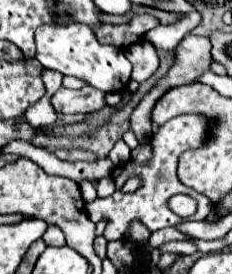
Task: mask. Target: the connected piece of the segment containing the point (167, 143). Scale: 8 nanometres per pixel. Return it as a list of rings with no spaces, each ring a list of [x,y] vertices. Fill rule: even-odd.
[[[180,114],[176,118],[172,118],[170,122],[166,122],[164,126],[160,126],[152,138],[150,138],[150,146],[152,146],[152,158],[150,162],[146,164],[136,164],[136,162],[126,162],[118,168],[114,168],[112,172],[112,180],[116,184],[116,192],[110,196],[110,198],[96,198],[92,204],[86,206],[86,212],[88,212],[88,218],[98,224],[100,220],[106,220],[106,230],[104,230],[104,238],[108,242],[112,240],[124,240],[126,238],[126,232],[130,228],[130,224],[134,220],[142,222],[150,232],[154,230],[160,230],[160,228],[166,228],[166,226],[178,226],[186,220],[204,220],[210,210],[214,208],[212,202],[198,194],[196,190],[190,190],[186,188],[184,184],[180,184],[178,176],[176,176],[176,166],[178,166],[178,156],[184,152],[184,150],[190,150],[190,148],[200,148],[204,146],[204,140],[206,140],[206,122],[204,122],[204,116],[202,114]],[[132,176],[140,176],[144,180],[144,186],[134,192],[134,194],[124,194],[122,192],[122,186],[128,178]],[[174,194],[188,194],[192,196],[196,202],[198,202],[198,210],[194,216],[190,218],[180,218],[176,216],[170,208],[168,208],[168,200],[174,196]]]

